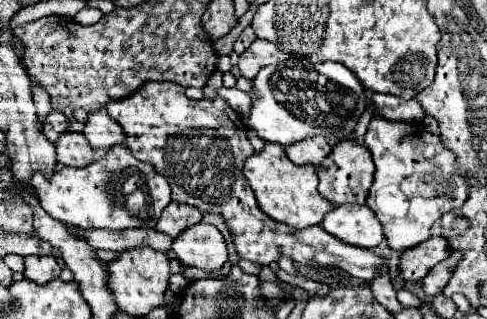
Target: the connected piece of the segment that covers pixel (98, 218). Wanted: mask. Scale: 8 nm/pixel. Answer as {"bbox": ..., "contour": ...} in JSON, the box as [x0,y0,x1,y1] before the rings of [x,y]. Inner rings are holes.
{"bbox":[30,146,170,230],"contour":[[[114,146],[110,150],[106,150],[106,156],[92,162],[90,166],[84,168],[74,168],[74,166],[64,166],[64,164],[56,164],[56,170],[52,174],[46,174],[42,170],[34,170],[30,176],[30,184],[36,190],[36,196],[40,198],[40,204],[44,206],[44,210],[54,216],[56,220],[64,222],[64,224],[72,224],[84,230],[90,228],[104,228],[104,230],[126,230],[126,228],[152,228],[158,218],[160,212],[164,210],[164,206],[170,202],[170,186],[166,182],[166,178],[162,178],[162,174],[158,174],[154,170],[154,166],[136,160],[130,150],[126,146]],[[124,168],[136,168],[144,174],[146,180],[146,188],[152,190],[152,198],[150,198],[150,206],[148,210],[140,216],[132,216],[124,206],[118,206],[110,200],[110,194],[106,192],[106,184],[110,182],[110,178],[114,174],[120,174]]]}

